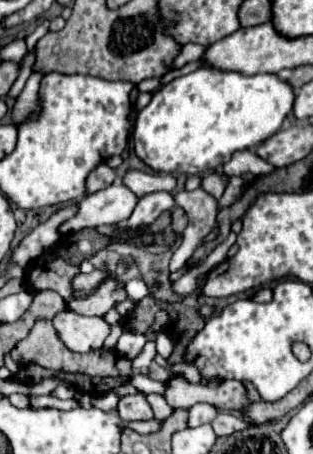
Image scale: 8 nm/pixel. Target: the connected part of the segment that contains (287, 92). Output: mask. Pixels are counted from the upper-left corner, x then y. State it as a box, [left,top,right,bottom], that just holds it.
[133,67,295,175]

